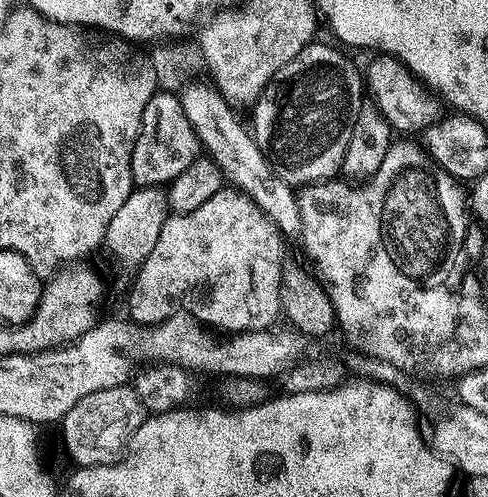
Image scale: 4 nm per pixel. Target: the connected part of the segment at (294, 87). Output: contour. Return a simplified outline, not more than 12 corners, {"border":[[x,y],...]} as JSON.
{"border":[[340,47],[299,50],[252,105],[294,186],[340,173],[363,107]]}

